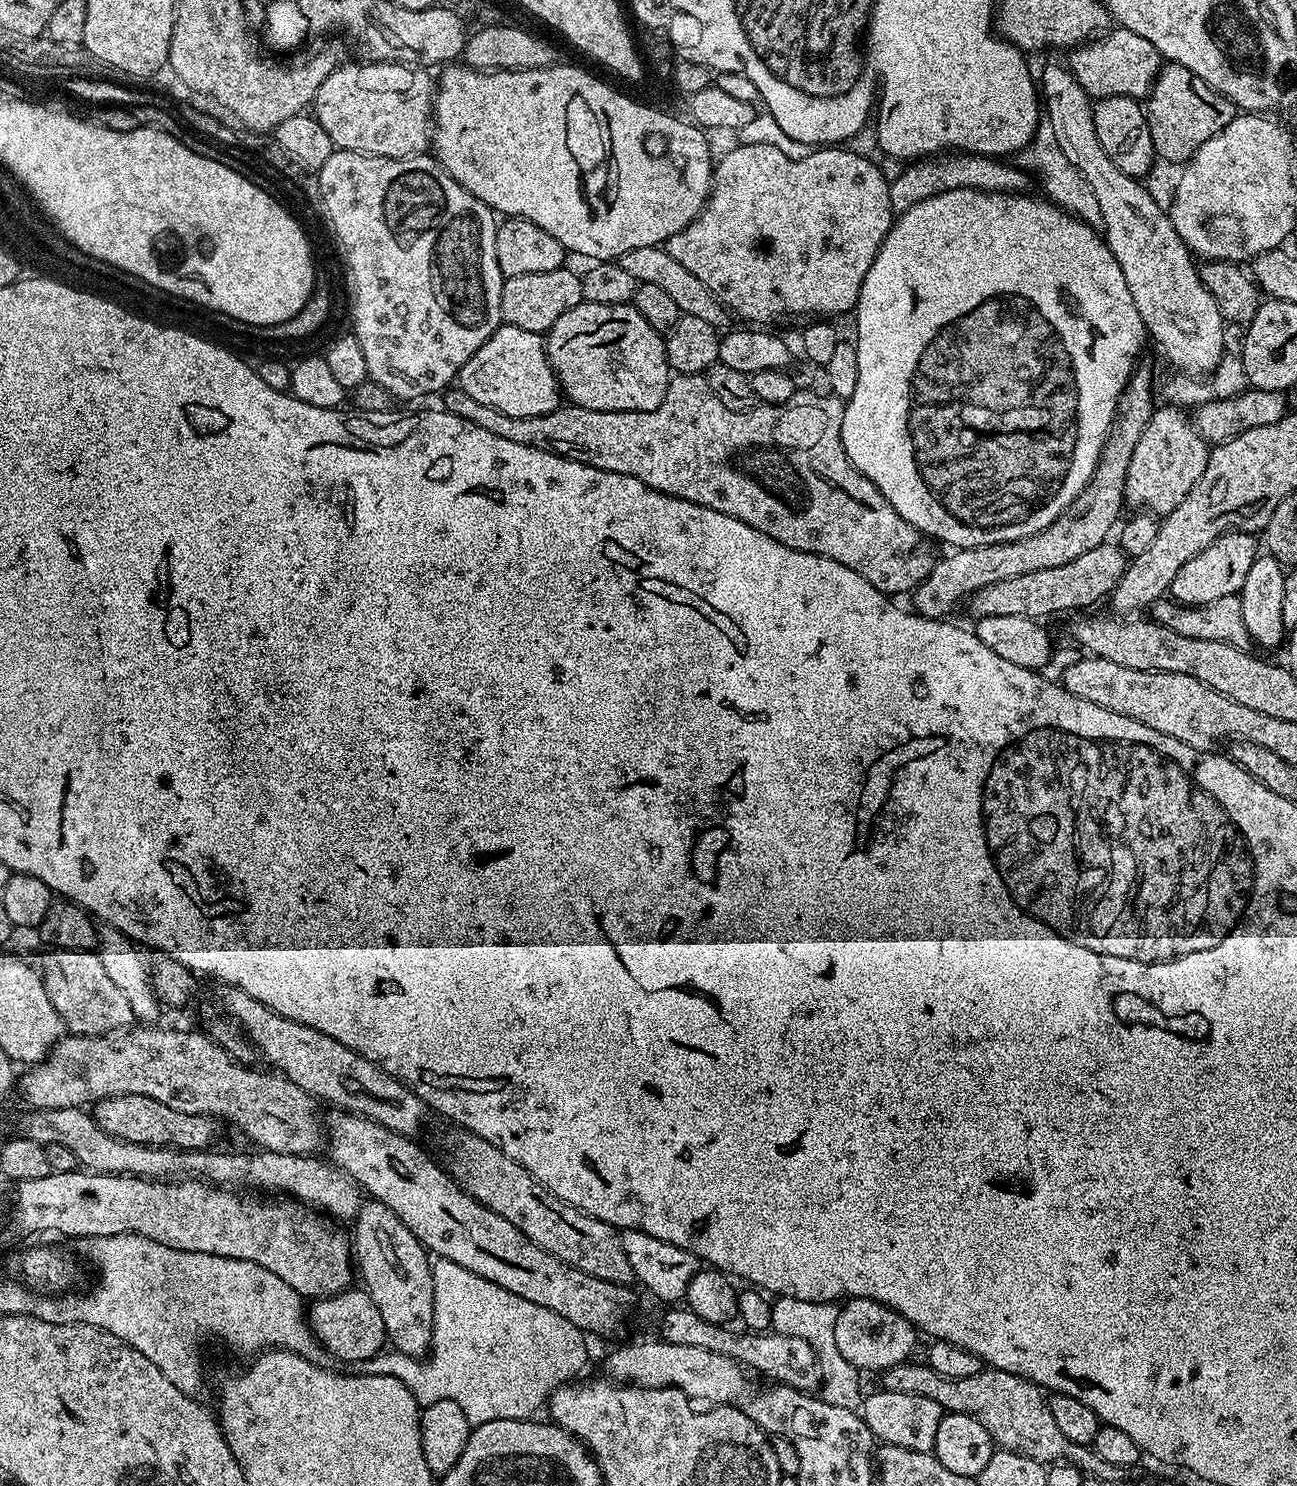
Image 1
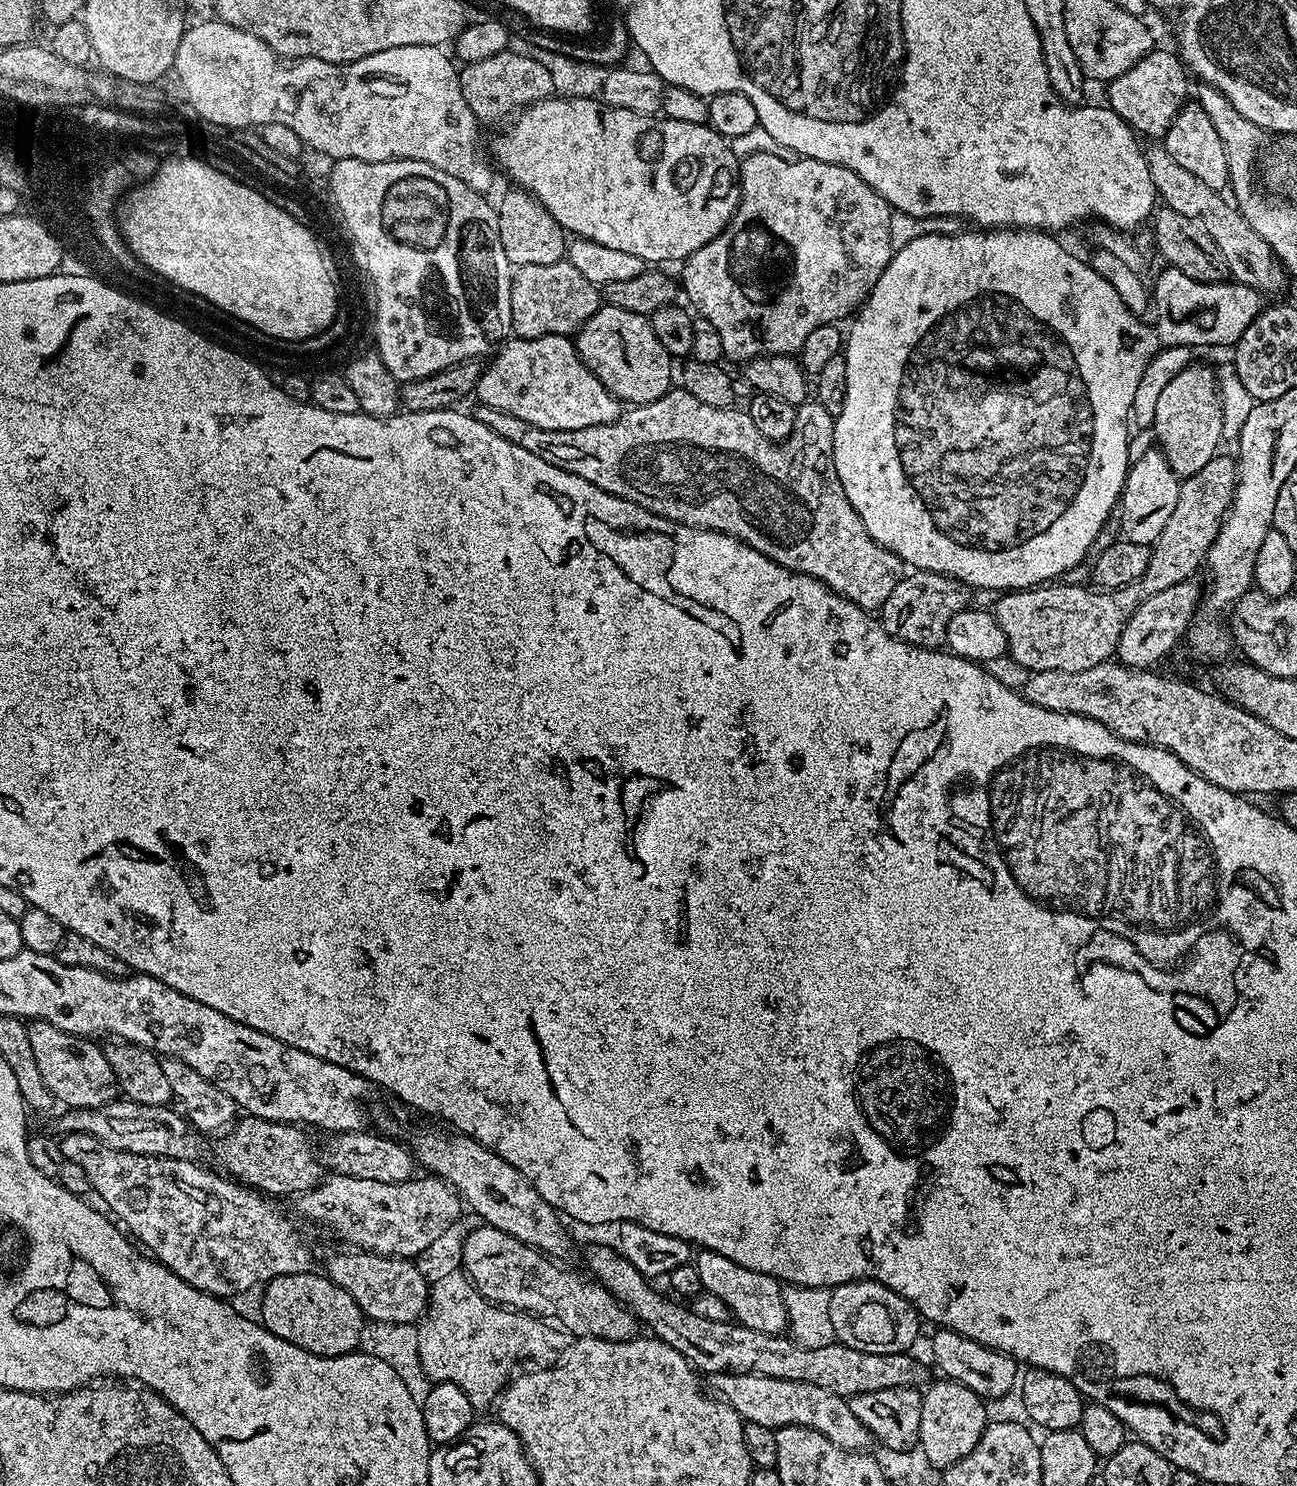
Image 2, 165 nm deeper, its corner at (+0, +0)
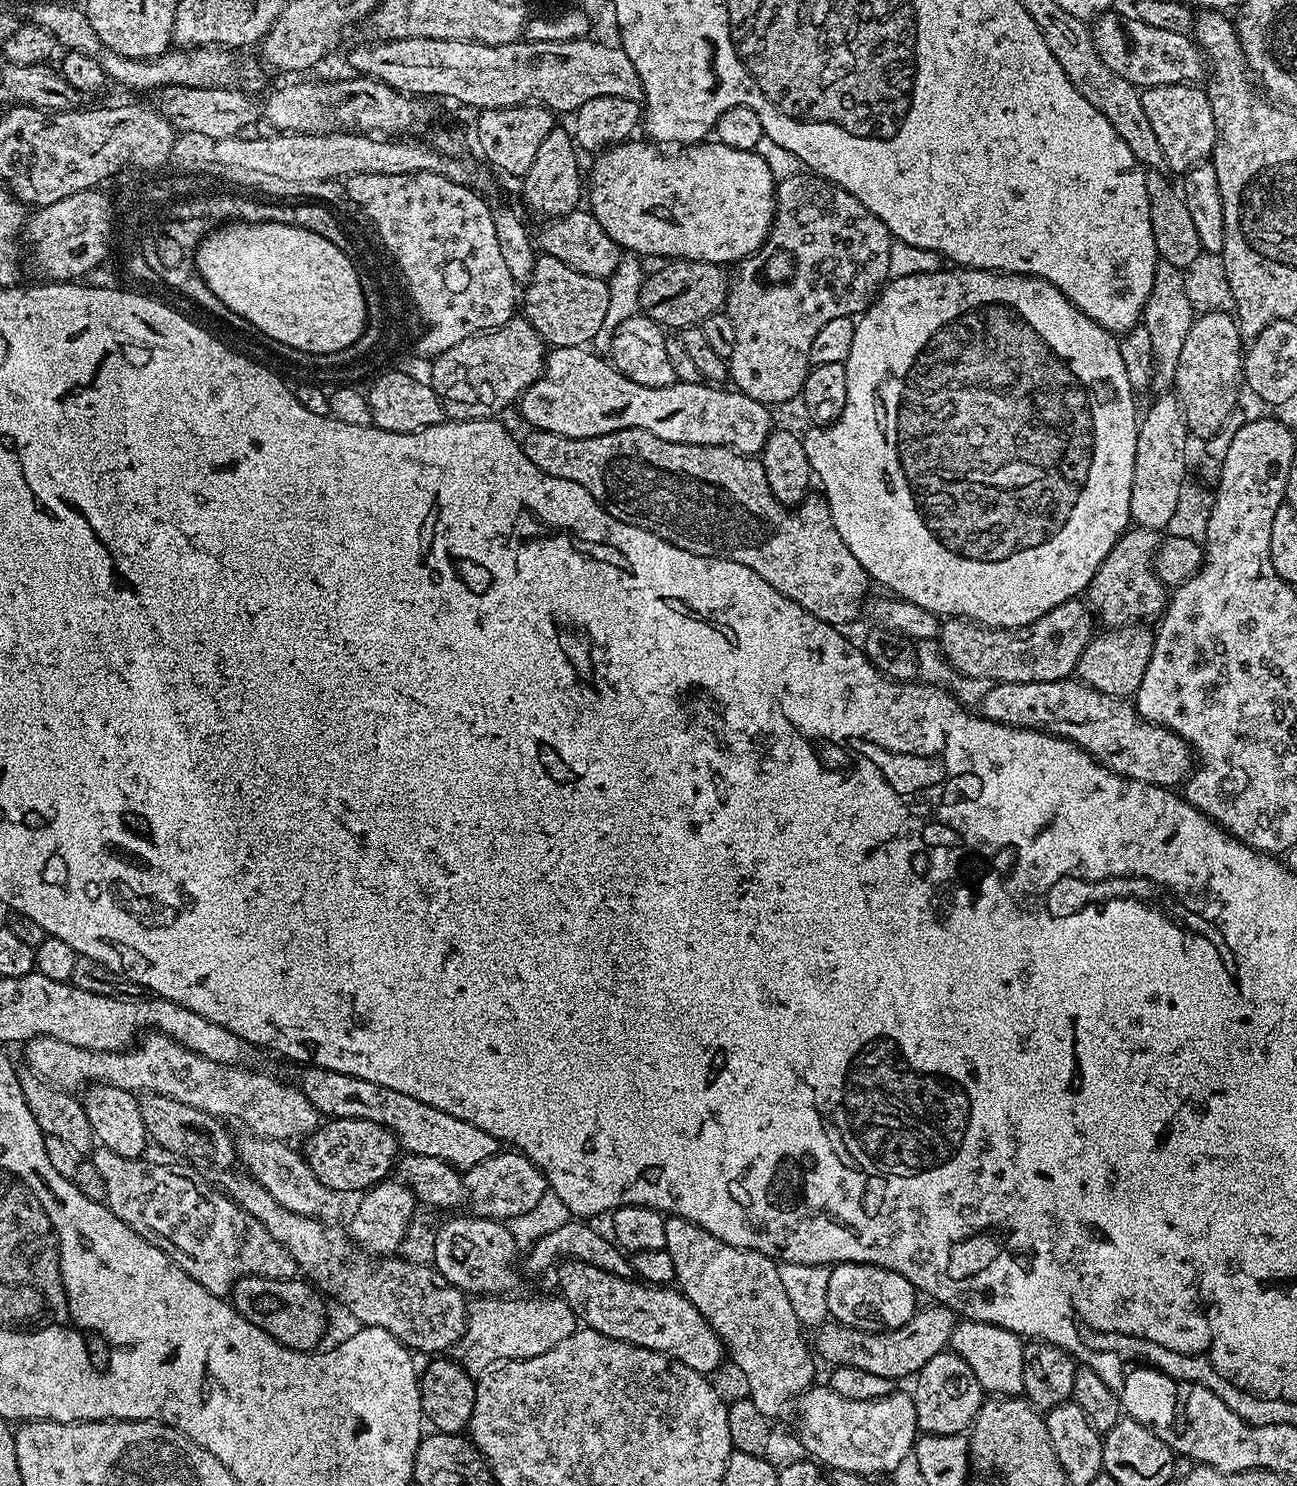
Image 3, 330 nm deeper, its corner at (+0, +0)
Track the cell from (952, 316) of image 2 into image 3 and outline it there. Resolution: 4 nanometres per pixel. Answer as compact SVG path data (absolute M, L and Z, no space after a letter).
M949 267L934 273L910 274L909 277L889 279L881 293L864 309L862 315L856 320L854 330L854 346L850 346L850 354L843 363L846 370L846 410L836 421L821 427L810 438L804 440L806 458L810 462L812 471L818 484L821 484L822 495L828 501L830 514L834 518L834 526L838 526L838 534L842 534L842 542L850 546L850 554L862 562L868 571L869 577L880 584L885 584L889 593L895 594L901 600L914 602L914 606L922 606L927 612L933 612L941 618L963 618L974 624L982 624L985 628L1021 628L1033 624L1042 614L1054 610L1067 600L1075 600L1092 583L1098 566L1106 558L1109 547L1116 542L1116 537L1124 535L1126 522L1131 521L1130 490L1132 489L1132 469L1134 468L1134 454L1136 453L1136 430L1138 427L1138 411L1130 378L1126 378L1126 365L1122 363L1120 353L1120 340L1108 329L1094 322L1078 306L1074 306L1048 280L1037 276L1020 276L1017 272L987 272L981 268Z

